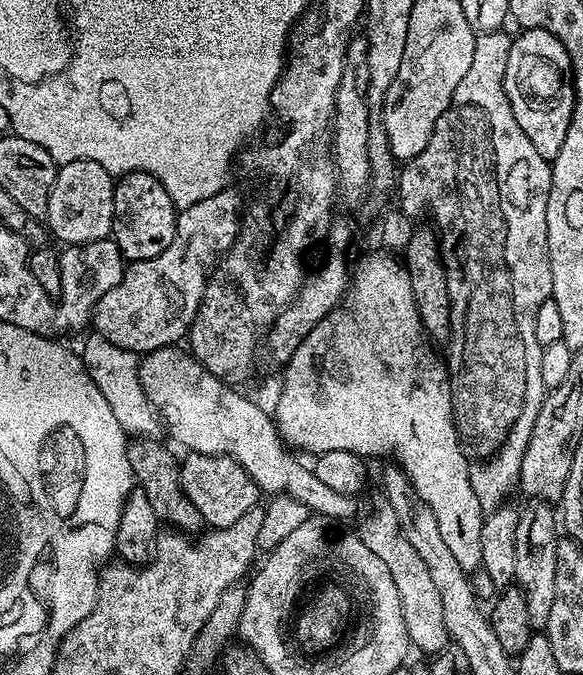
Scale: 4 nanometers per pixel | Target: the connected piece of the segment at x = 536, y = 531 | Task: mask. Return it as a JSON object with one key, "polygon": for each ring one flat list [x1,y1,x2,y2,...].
{"polygon":[[532,502,521,511,514,551,518,558,515,583,524,592,526,614,530,614,533,629,548,627,550,610,554,607,554,578,556,577,556,541,558,539,558,516,552,513,553,505,548,502]]}

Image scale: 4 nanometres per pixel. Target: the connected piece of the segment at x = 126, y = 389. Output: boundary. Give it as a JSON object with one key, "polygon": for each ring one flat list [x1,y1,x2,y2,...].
{"polygon":[[92,334,84,344,82,359,94,386,102,390,102,398,110,402,110,410,114,410,114,418,132,438,152,438,156,428,152,425,154,409,146,394,140,389,140,374,138,371,137,353,128,352,124,348,114,346,105,336]]}

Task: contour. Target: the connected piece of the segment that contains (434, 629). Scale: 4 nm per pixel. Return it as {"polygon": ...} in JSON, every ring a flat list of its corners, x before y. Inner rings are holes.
{"polygon":[[380,502,372,516,361,522,358,535,362,542,366,542,368,549,382,558,386,570,390,570,390,578,394,578,394,586,398,586,398,598,402,598,402,618,406,618,409,645,413,649,421,648,427,654,435,654,449,647,438,590,426,570,426,562,422,562,422,557,410,546,406,534,402,534,402,526,398,526,398,518,394,518,394,510,390,510,388,503]]}

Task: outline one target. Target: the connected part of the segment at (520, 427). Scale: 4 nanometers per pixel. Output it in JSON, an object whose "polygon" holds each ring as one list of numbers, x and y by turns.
{"polygon":[[501,30,499,32,482,32,477,35,476,45,474,46,474,58,470,62,470,70,466,70,466,75,462,78,462,82,458,82,458,86,452,95,452,101,448,109,442,114,442,118,438,118,438,122,434,126,434,130,430,134,430,142,426,142,426,150,422,150,422,154,418,154,413,160,407,161,399,169,398,180,399,183,412,184,412,192,416,195,416,200,420,204,429,204,432,207,432,216,436,219,434,223,435,231,438,233,440,242,440,254,444,262,444,269,446,270,446,278,448,279,448,293,450,294,450,306,452,307,452,334,450,337,450,345,452,344,452,353,446,356,446,367,448,375,452,382,452,417,456,419,456,433,460,436,460,449,464,451,464,457,468,463,468,473,470,474,470,486,474,490,474,494,478,498,478,502,486,510,491,510,497,506,503,505,504,500,513,491,517,491,520,482,520,471,522,470,522,458,526,454,526,446,530,442,530,434,534,430,534,422,538,422,538,410,542,410,542,402,546,395,546,389,542,382,542,354,541,347,538,342,536,331,534,330,534,318,538,314,538,306,542,306,542,302,551,300,552,298,552,275,550,274,550,254,548,253,548,239,546,238,546,202,550,198,550,190,552,189,552,166,550,161,542,158,542,154,538,154,538,150,534,150,533,144,530,143,530,138,526,138,526,134,522,134,522,126,518,126,518,122,514,118,514,114,510,110,510,98,504,89,504,75,506,74,506,58,510,54,510,46,512,45,513,37,507,36,507,31]]}

